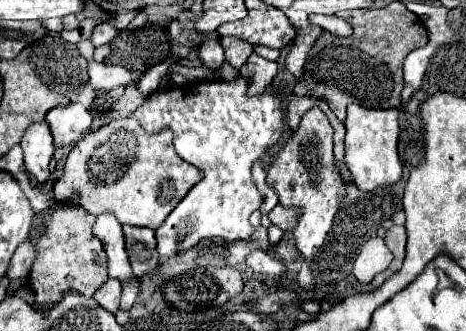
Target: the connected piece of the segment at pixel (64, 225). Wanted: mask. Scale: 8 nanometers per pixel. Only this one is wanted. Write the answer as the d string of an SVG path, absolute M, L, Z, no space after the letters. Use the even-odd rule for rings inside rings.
M60 202L48 214L36 214L30 238L36 250L36 258L30 270L30 286L36 292L36 302L40 306L52 306L68 290L78 290L80 294L92 296L108 280L108 260L102 242L92 234L92 224L96 216L88 214L82 206ZM44 222L44 230L40 230Z

